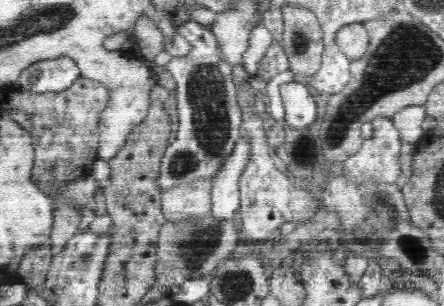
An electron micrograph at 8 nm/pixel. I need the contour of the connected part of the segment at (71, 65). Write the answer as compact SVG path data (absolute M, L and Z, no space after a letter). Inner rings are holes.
M68 55L37 61L24 69L16 85L33 93L60 92L80 77L76 62Z

